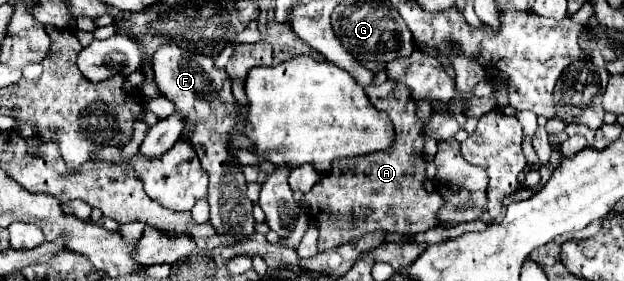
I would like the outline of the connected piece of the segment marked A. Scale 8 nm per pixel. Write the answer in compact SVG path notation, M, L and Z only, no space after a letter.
M387 80L383 84L373 84L373 88L365 88L371 104L375 108L387 108L387 114L395 126L395 142L389 152L375 152L373 156L357 156L357 160L339 160L333 164L333 172L323 176L311 192L301 198L300 204L307 209L313 224L319 228L319 252L335 248L339 244L347 244L355 238L361 238L367 232L387 230L397 234L415 234L425 232L429 228L437 228L441 224L439 212L443 208L443 198L439 194L429 194L423 188L427 180L425 174L425 158L423 158L423 124L415 114L415 102L405 84Z

